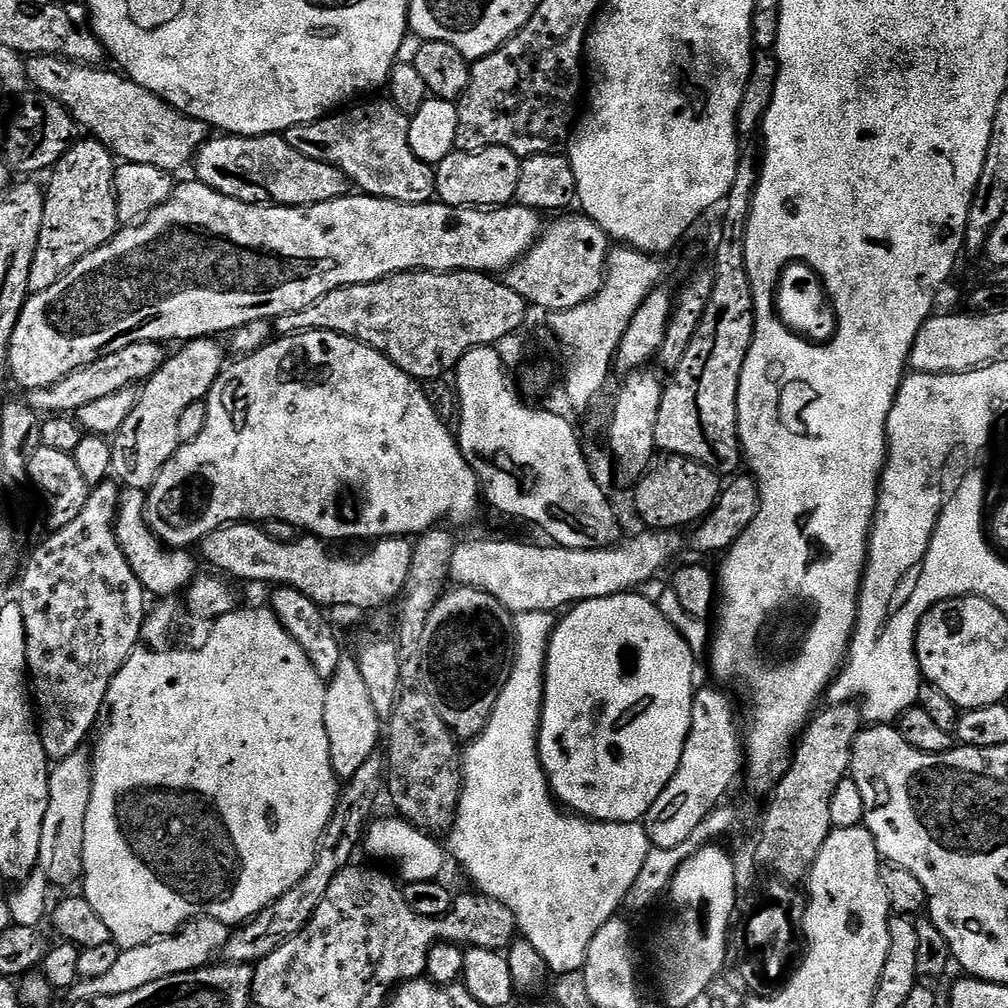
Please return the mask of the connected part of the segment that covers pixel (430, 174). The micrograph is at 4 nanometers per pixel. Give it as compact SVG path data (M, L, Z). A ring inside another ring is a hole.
M387 98L352 107L333 111L309 124L287 128L283 138L298 154L338 166L355 187L356 184L360 187L357 189L361 193L403 204L429 203L436 196L436 173L433 165L422 162L410 150L409 117Z

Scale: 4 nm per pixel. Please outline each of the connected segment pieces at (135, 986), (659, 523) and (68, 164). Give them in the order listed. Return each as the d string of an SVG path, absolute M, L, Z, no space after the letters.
M209 916L190 920L177 932L171 932L169 936L158 936L142 946L123 949L118 962L114 962L114 967L106 974L89 980L77 980L70 990L71 999L73 1001L93 1000L99 996L130 994L134 990L142 990L142 986L150 986L150 982L158 982L158 978L170 978L174 974L197 972L200 968L209 967L214 958L223 953L229 939L230 928L227 924L218 922Z
M660 454L635 481L636 512L648 530L684 530L695 525L716 504L722 480L713 469L685 456Z
M80 138L51 169L52 181L46 184L44 194L42 234L38 234L38 250L30 262L29 293L50 290L86 254L116 237L121 227L116 216L117 163L117 157L101 140Z

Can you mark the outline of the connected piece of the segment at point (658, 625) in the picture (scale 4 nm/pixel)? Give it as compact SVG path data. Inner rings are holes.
M622 592L618 596L584 600L580 604L571 605L559 617L556 627L552 629L552 640L548 643L548 657L544 662L544 705L540 708L540 732L536 737L540 765L544 768L551 795L567 811L577 816L615 824L635 824L643 821L644 815L650 810L658 794L662 794L670 778L674 778L674 770L678 770L678 762L682 758L682 750L686 746L686 738L690 734L692 725L694 695L692 683L696 680L697 657L682 632L679 632L646 597L636 595L640 594Z

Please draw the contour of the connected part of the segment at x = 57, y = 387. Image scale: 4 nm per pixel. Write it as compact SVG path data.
M147 340L146 342L134 342L130 346L122 346L122 350L114 350L114 354L106 354L102 358L98 358L94 362L90 362L84 368L74 370L70 374L66 374L66 378L62 378L58 382L54 382L45 388L33 388L27 393L26 403L30 410L34 410L38 414L75 414L78 410L82 410L82 406L87 406L89 402L95 402L98 398L106 398L106 394L116 394L123 388L131 388L133 386L143 385L157 370L164 365L166 359L165 345L155 340Z

